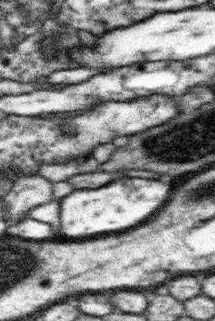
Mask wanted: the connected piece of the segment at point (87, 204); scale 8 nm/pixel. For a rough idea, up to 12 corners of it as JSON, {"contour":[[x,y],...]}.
{"contour":[[123,177],[61,201],[63,235],[125,231],[163,207],[159,179]]}

